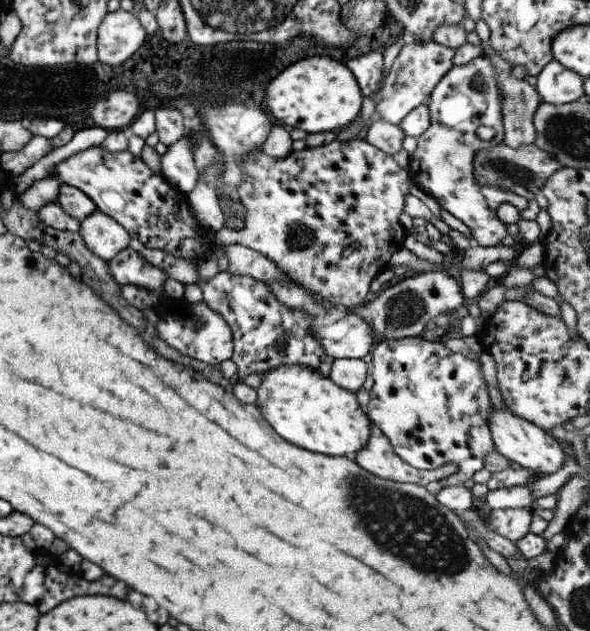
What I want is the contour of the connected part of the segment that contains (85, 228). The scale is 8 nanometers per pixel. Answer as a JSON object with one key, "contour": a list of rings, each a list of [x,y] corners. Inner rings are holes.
{"contour":[[[95,211],[80,223],[79,234],[85,246],[106,262],[129,246],[129,232],[103,212]]]}

